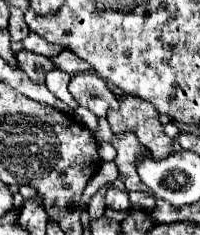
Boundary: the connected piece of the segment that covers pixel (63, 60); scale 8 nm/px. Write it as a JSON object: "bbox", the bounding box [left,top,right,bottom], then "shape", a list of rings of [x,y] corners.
{"bbox":[51,50,91,74],"shape":[[[63,50],[59,56],[55,56],[55,58],[51,58],[53,60],[53,64],[59,68],[59,70],[63,70],[63,72],[67,72],[67,74],[77,74],[77,72],[87,72],[87,70],[91,70],[91,66],[85,62],[85,60],[81,60],[77,54],[73,54],[71,50]]]}

